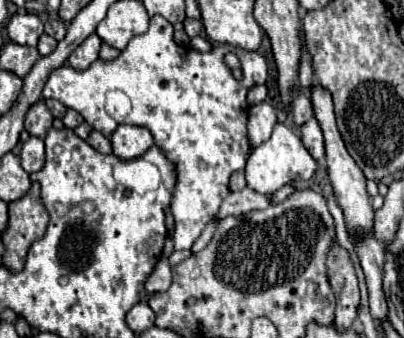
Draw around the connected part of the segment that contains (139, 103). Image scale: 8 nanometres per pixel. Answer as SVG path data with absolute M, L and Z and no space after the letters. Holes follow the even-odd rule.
M152 17L148 31L132 37L128 47L114 61L98 59L86 71L76 71L70 65L62 65L54 69L54 73L50 73L42 89L42 97L58 99L66 107L78 111L92 129L100 131L106 137L110 137L120 123L140 125L152 133L154 143L168 155L170 161L174 161L178 171L178 183L170 205L170 211L176 221L174 247L190 249L196 237L202 233L202 229L216 215L222 199L230 193L228 189L230 175L238 169L244 169L246 165L250 153L250 141L246 133L246 113L248 113L246 95L254 85L266 83L266 79L268 79L268 65L260 53L238 49L234 45L216 45L210 53L200 53L196 49L192 49L190 53L184 47L176 45L172 37L172 25L164 17ZM226 53L236 53L236 57L240 59L240 69L242 69L240 81L232 75L232 71L224 63Z

